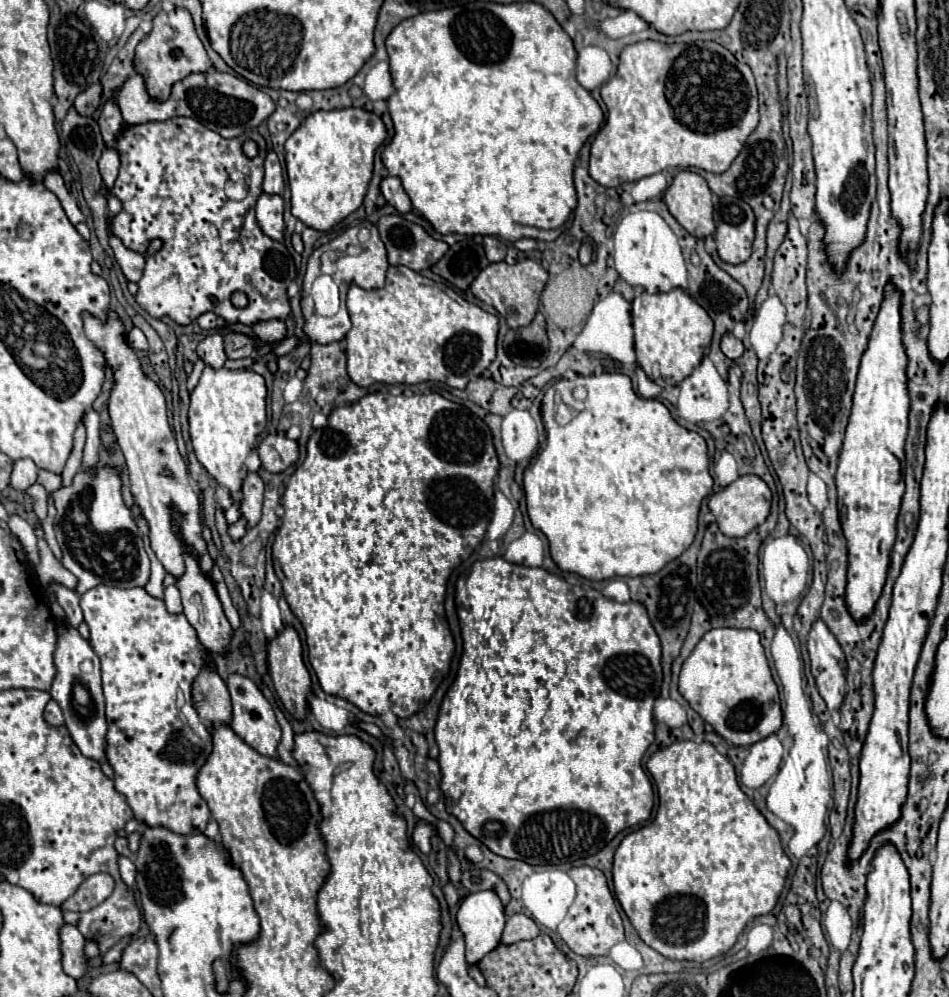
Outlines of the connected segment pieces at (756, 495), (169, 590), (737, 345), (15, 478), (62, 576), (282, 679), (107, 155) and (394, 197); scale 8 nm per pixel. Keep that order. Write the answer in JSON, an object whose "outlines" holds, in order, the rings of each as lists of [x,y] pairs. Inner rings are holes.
{"outlines":[[[[743,475],[731,485],[727,485],[725,489],[721,489],[719,493],[713,493],[709,497],[709,509],[715,515],[723,535],[743,537],[767,519],[771,509],[771,489],[759,475]]],[[[169,585],[165,587],[165,597],[163,597],[169,613],[181,613],[183,607],[181,607],[181,595],[179,595],[179,589],[175,585]]],[[[727,333],[727,335],[723,335],[721,351],[723,351],[729,359],[739,359],[739,357],[743,355],[743,343],[741,343],[739,339],[735,339],[733,333]]],[[[17,459],[17,461],[13,461],[11,485],[17,491],[25,491],[35,481],[37,481],[37,467],[35,467],[35,463],[31,463],[31,459]]],[[[41,523],[35,525],[35,535],[37,535],[37,545],[39,545],[39,557],[41,557],[41,561],[39,561],[39,565],[37,565],[37,577],[39,577],[39,581],[41,581],[43,585],[55,581],[55,583],[61,583],[61,585],[65,585],[65,587],[69,587],[69,589],[75,589],[75,587],[77,587],[75,575],[71,575],[71,573],[55,559],[55,555],[51,553],[51,549],[49,545],[47,545],[47,541],[45,541],[45,533],[43,533],[43,529],[41,529]]],[[[285,627],[281,635],[277,635],[273,641],[267,645],[267,665],[269,665],[269,675],[273,679],[273,687],[283,701],[285,709],[291,713],[293,719],[303,721],[307,715],[307,697],[311,693],[311,675],[303,663],[303,647],[299,641],[299,635],[295,633],[293,627]]],[[[107,147],[99,159],[99,171],[103,175],[105,187],[111,191],[115,179],[117,179],[117,169],[119,169],[119,153],[113,147]]],[[[385,177],[381,181],[381,193],[387,199],[387,203],[391,203],[399,213],[411,211],[411,199],[407,197],[399,177]]]]}

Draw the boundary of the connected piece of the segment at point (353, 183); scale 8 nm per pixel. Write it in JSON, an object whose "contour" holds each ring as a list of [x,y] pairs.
{"contour":[[[349,107],[309,113],[285,143],[291,213],[307,227],[329,231],[359,209],[373,175],[375,151],[385,137],[385,125],[373,111]]]}

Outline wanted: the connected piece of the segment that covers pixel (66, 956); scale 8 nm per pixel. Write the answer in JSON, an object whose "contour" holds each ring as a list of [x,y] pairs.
{"contour":[[[63,925],[59,931],[59,947],[63,951],[63,971],[73,979],[79,979],[87,971],[87,957],[83,955],[85,937],[73,925]]]}

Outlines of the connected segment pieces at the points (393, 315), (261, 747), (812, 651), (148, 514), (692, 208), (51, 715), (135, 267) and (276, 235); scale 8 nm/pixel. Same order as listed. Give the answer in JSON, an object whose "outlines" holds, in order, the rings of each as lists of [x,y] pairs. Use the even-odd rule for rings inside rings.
{"outlines":[[[[403,265],[389,267],[387,283],[383,289],[363,291],[361,287],[351,285],[347,291],[347,311],[353,323],[351,331],[345,335],[347,369],[351,381],[359,387],[369,387],[373,383],[441,381],[463,389],[495,359],[495,341],[499,329],[497,317],[465,301],[449,285],[435,283]]],[[[231,675],[227,681],[227,689],[231,693],[231,701],[233,701],[233,719],[231,719],[231,729],[247,743],[251,745],[255,751],[259,751],[261,755],[269,755],[273,757],[277,751],[277,745],[281,741],[281,729],[275,717],[275,711],[271,707],[271,703],[265,699],[265,695],[261,693],[261,689],[247,677],[241,675]]],[[[817,619],[807,637],[811,675],[829,711],[837,711],[845,699],[845,655],[827,625]]],[[[111,311],[107,317],[107,323],[101,323],[97,317],[85,313],[85,335],[105,353],[107,365],[115,369],[115,385],[109,395],[109,415],[113,421],[113,431],[119,441],[119,447],[125,455],[129,477],[131,477],[131,491],[135,497],[135,503],[141,507],[143,517],[149,523],[149,539],[151,547],[157,555],[157,559],[163,563],[163,567],[173,573],[175,577],[183,575],[183,549],[191,551],[199,557],[201,569],[205,573],[211,571],[211,557],[207,553],[205,541],[201,537],[201,521],[199,521],[199,501],[195,491],[189,485],[189,477],[185,473],[185,463],[179,455],[175,437],[169,429],[167,421],[167,403],[157,387],[157,383],[149,381],[143,371],[137,355],[127,343],[125,327],[121,325],[119,317]],[[171,469],[173,477],[163,477],[161,471]],[[171,505],[181,515],[181,533],[183,539],[179,539],[171,531]]],[[[681,171],[673,177],[663,195],[671,215],[693,235],[705,239],[715,233],[713,203],[707,181],[693,171]]],[[[51,699],[43,711],[43,717],[47,719],[47,723],[51,723],[53,727],[61,727],[63,725],[63,713],[59,709],[59,705]]],[[[109,231],[109,245],[111,245],[111,249],[113,249],[113,253],[115,253],[115,259],[117,259],[117,263],[121,265],[121,271],[123,271],[123,275],[127,277],[127,281],[135,281],[135,283],[137,283],[137,281],[141,279],[143,265],[145,265],[143,255],[127,249],[127,247],[121,243],[121,239],[117,239],[111,231]]],[[[261,193],[255,205],[257,223],[265,235],[275,241],[283,241],[285,225],[283,225],[283,197]]]]}

